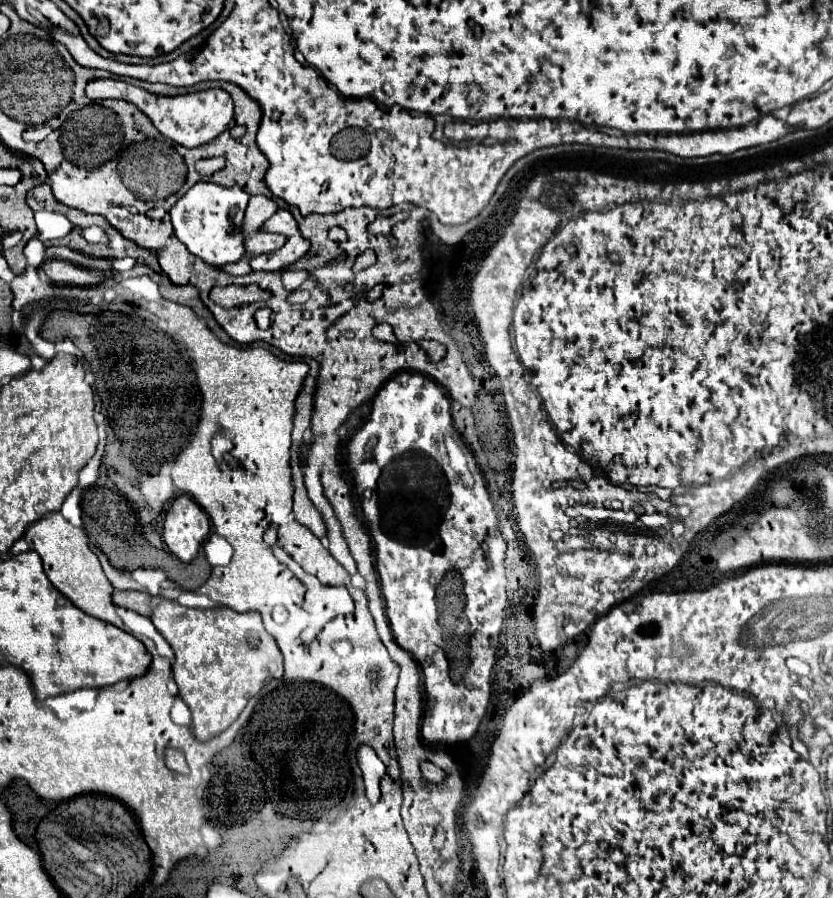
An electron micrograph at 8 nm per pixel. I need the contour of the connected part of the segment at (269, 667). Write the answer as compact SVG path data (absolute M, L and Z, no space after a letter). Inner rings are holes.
M119 590L113 592L113 602L147 616L173 648L173 678L179 686L179 698L191 710L191 730L197 740L211 740L227 730L249 698L253 698L269 680L283 676L283 654L275 638L265 630L261 614L253 610L235 612L221 606L197 610L163 596Z

